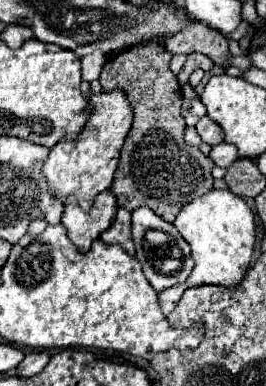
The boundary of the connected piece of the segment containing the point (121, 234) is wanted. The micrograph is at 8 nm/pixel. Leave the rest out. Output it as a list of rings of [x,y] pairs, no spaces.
[[[119,208],[115,222],[101,234],[101,240],[105,244],[119,244],[125,248],[125,252],[135,254],[133,240],[131,240],[131,212],[125,208]]]

